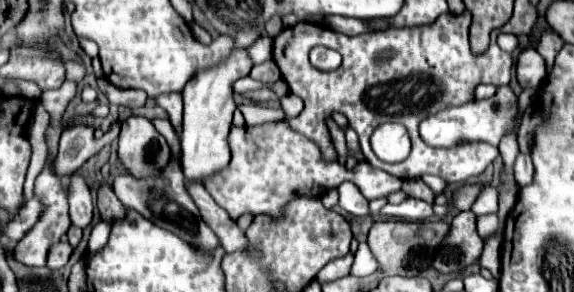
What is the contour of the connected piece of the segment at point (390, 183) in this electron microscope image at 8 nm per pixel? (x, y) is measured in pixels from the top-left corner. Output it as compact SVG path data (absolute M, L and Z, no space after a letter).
M284 120L270 122L262 126L244 126L230 130L228 136L232 160L230 164L216 174L214 178L204 180L210 196L236 220L242 214L270 214L280 216L282 208L296 194L320 196L328 188L336 188L346 180L360 182L360 192L368 198L388 196L402 188L402 180L390 176L384 170L376 169L366 161L360 162L360 168L348 170L338 162L324 162L320 150L314 142L306 140L302 134L294 132Z

